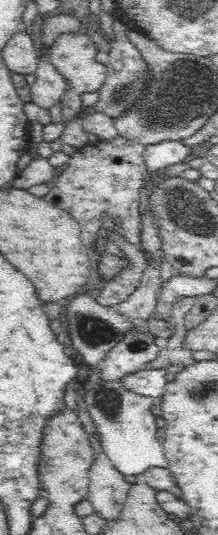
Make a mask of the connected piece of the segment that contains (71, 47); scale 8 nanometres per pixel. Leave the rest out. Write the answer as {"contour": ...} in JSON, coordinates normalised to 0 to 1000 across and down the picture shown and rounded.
{"contour":[[[266,64],[225,84],[216,108],[261,127],[261,133],[298,142],[317,157],[317,166],[284,178],[275,191],[284,222],[298,228],[353,221],[353,207],[381,198],[376,178],[404,172],[445,172],[463,155],[482,151],[486,129],[472,120],[445,116],[445,99],[450,92],[399,64]]]}

